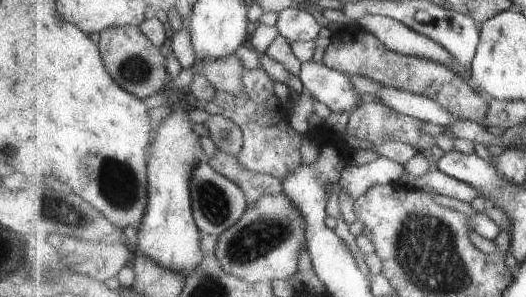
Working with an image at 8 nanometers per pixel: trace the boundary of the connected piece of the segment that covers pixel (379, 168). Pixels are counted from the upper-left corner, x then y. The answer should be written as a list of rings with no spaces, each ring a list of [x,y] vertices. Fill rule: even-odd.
[[[379,156],[364,166],[346,165],[339,184],[355,201],[374,184],[397,183],[405,174],[404,164]]]

